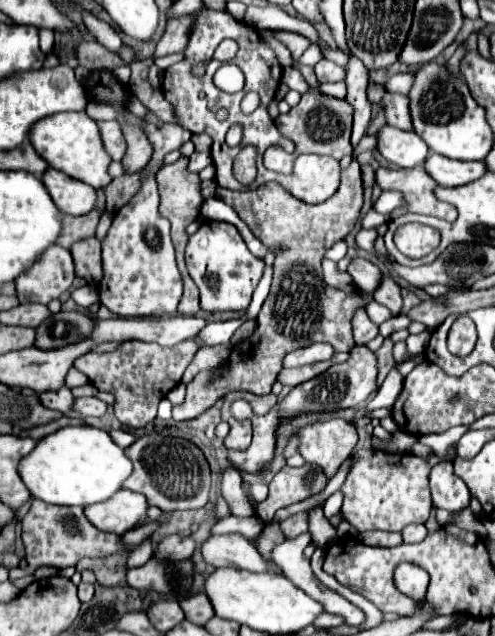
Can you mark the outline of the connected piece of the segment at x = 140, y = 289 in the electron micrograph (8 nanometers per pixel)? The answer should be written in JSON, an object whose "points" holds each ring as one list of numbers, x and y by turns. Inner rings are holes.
{"points":[[112,110,108,114,118,122,138,124,146,138,150,140,154,154,146,168,140,172,140,190,132,196,132,200,114,214,108,236,102,244,102,260,104,260,104,276,100,280,98,291,100,303,110,308,118,316,174,316,176,306,182,296,182,276,176,266,174,246,170,240,170,222,158,214,158,186,156,172,162,168,162,160,168,152,178,150,184,142,190,140,190,132,180,128,178,124,162,124,160,128,148,120,142,120,126,110],[152,234,152,238,148,238]]}

